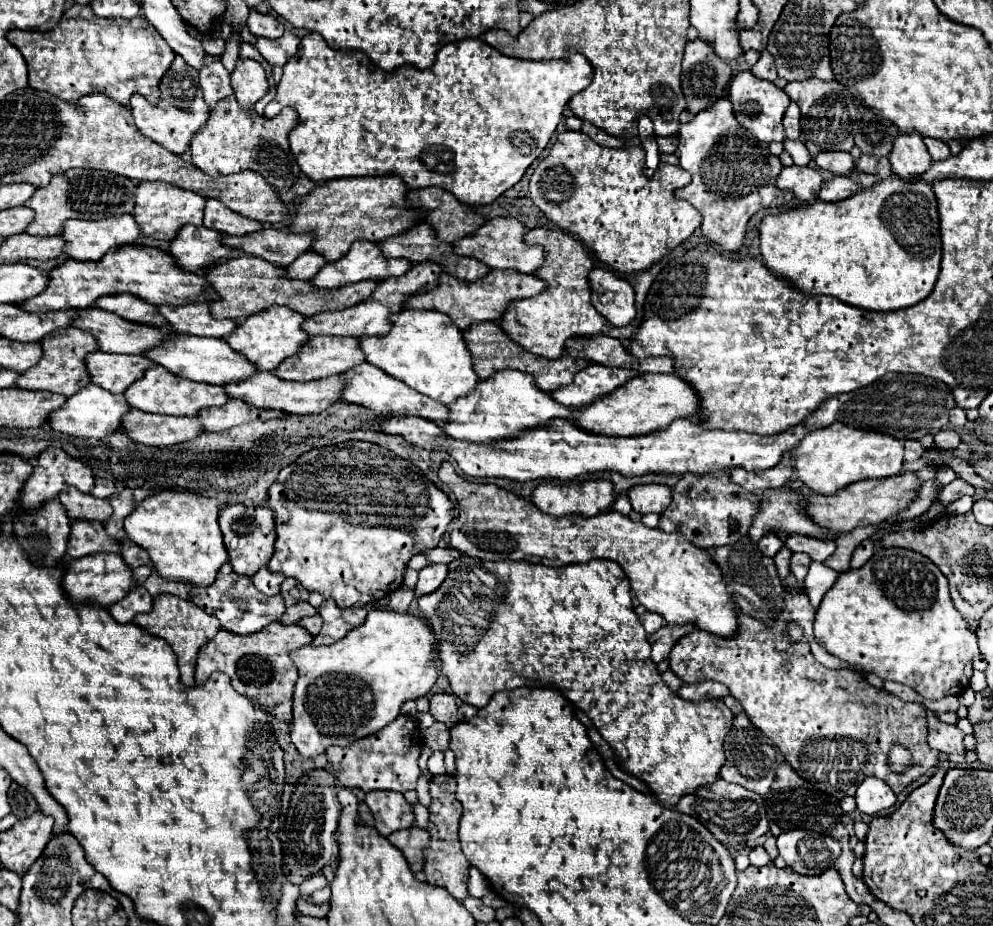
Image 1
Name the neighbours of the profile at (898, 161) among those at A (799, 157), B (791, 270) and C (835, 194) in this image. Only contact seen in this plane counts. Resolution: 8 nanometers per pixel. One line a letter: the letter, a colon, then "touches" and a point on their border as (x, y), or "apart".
A: apart
B: touches (903, 178)
C: apart

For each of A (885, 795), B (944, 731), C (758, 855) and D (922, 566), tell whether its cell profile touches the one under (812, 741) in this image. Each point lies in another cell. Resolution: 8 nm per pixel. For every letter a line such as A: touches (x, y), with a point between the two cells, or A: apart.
A: touches (880, 780)
B: touches (927, 735)
C: apart
D: touches (812, 624)

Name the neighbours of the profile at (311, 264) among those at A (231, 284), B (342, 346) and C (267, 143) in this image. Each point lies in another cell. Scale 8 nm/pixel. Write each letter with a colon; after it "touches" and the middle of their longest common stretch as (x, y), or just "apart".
A: touches (295, 278)
B: apart
C: apart

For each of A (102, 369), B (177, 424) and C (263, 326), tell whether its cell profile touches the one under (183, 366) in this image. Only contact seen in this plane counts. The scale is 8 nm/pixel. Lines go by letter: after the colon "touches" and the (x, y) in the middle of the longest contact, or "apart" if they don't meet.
A: touches (150, 359)
B: apart
C: touches (242, 354)

